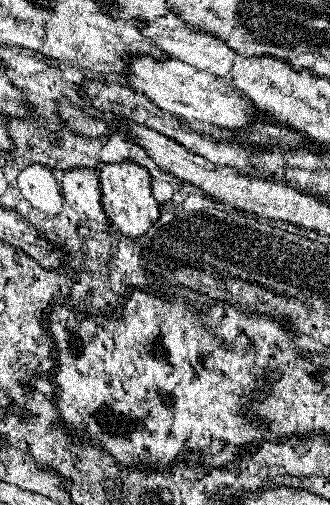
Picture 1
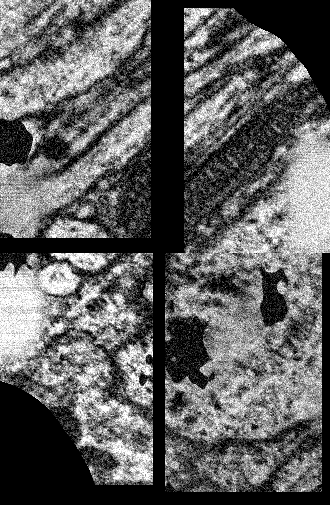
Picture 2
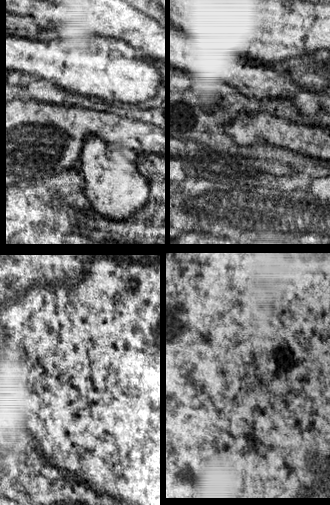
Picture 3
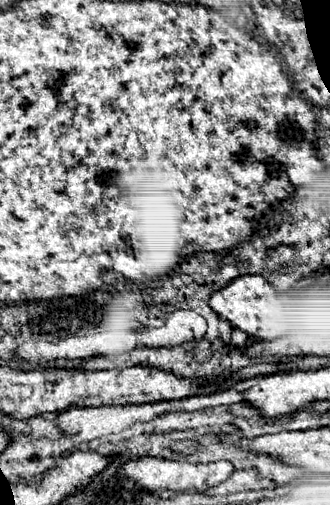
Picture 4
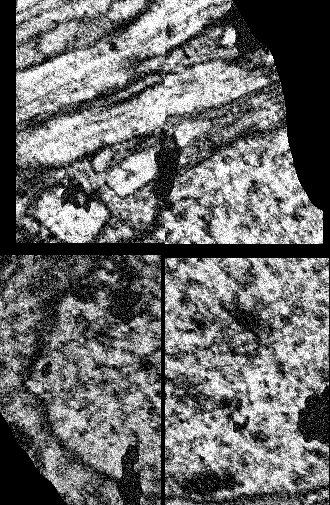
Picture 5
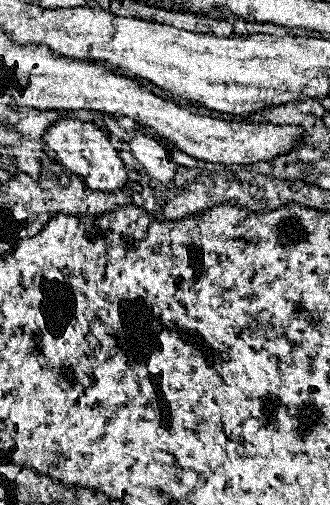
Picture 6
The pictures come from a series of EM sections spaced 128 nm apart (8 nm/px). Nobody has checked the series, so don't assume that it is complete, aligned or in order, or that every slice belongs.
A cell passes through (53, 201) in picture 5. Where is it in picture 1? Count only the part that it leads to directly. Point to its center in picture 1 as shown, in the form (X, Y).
(129, 203)

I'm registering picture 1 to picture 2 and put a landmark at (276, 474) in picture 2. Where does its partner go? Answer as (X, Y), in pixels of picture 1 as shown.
(11, 461)

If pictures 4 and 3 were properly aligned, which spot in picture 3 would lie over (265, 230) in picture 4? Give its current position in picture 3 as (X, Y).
(66, 236)

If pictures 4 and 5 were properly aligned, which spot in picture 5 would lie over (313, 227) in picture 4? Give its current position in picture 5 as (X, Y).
(24, 330)

